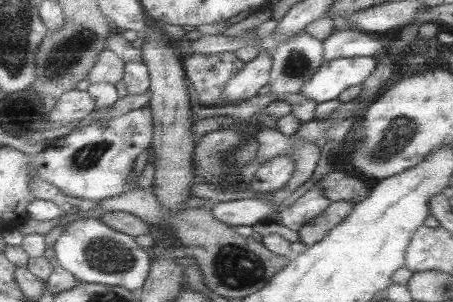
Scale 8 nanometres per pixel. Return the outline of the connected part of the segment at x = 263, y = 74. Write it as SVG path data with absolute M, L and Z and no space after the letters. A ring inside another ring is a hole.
M260 50L258 57L244 63L244 68L224 86L220 104L230 105L257 96L268 85L271 68L272 54Z

